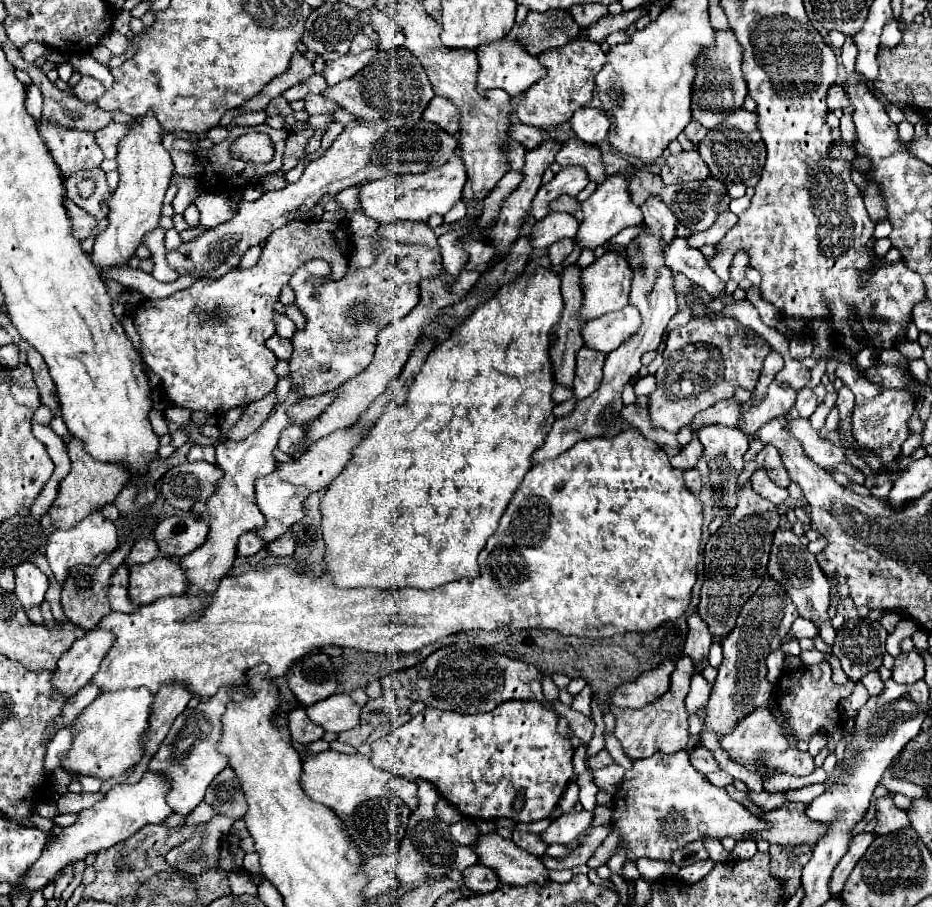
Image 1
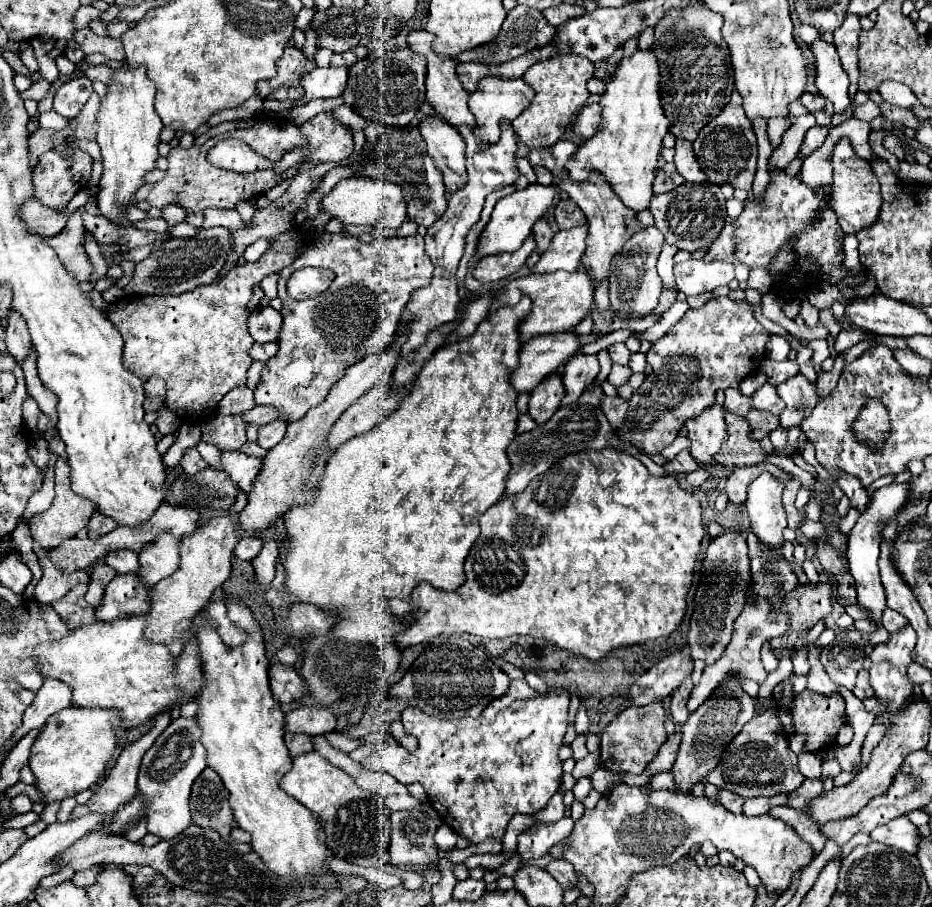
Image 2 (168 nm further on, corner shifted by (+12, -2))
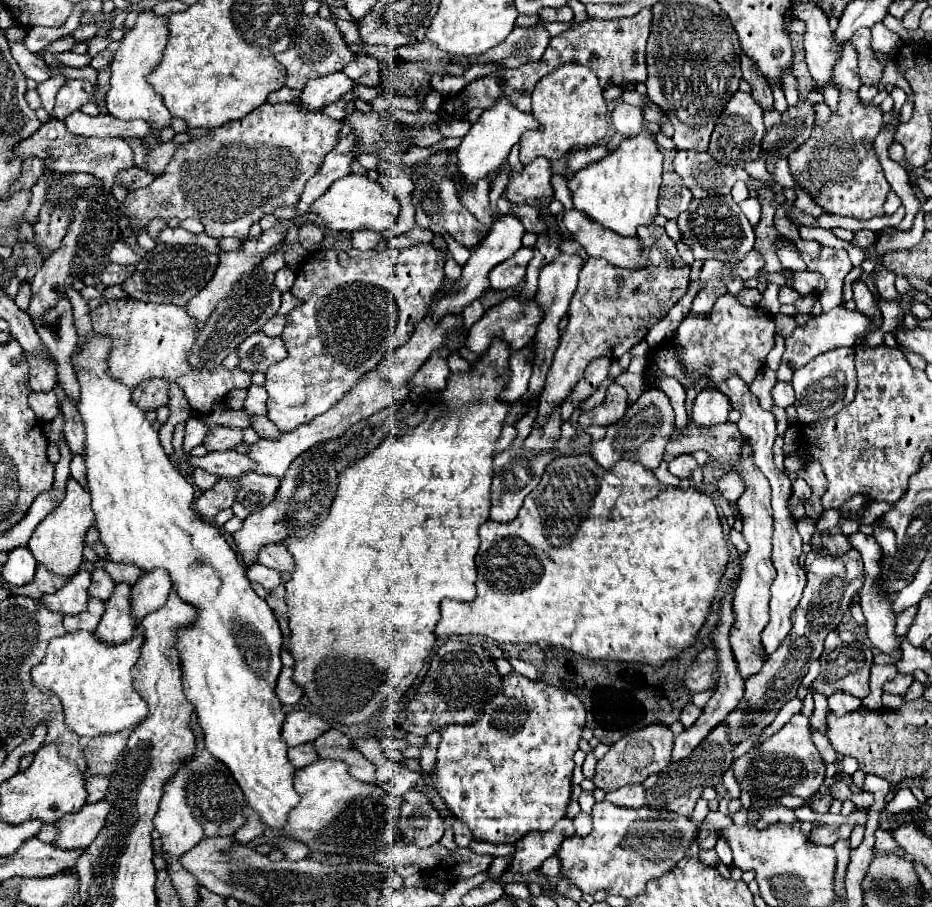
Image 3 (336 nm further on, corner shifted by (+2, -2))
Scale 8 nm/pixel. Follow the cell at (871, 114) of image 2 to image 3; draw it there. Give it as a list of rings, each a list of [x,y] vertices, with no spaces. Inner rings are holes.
[[[847,43],[837,67],[833,67],[833,83],[839,87],[839,105],[831,113],[831,119],[821,127],[813,127],[811,137],[789,153],[789,171],[795,183],[809,195],[813,201],[823,207],[825,213],[871,219],[883,215],[883,203],[891,191],[881,163],[873,151],[873,141],[881,129],[883,113],[875,105],[863,107],[859,103],[859,69],[857,69],[857,51]]]

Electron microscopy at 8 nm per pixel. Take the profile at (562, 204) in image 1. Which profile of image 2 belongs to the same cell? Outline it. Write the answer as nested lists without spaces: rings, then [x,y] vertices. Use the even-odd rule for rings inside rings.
[[[569,201],[567,207],[565,205],[557,205],[555,207],[555,219],[557,219],[559,229],[571,229],[575,225],[583,225],[585,223],[583,211],[573,201]]]

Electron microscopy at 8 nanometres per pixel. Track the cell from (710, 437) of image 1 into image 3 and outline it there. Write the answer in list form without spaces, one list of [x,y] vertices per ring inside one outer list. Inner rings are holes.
[[[703,389],[693,405],[693,421],[697,425],[713,425],[713,423],[725,423],[727,415],[731,411],[731,403],[727,395],[723,395],[717,389]]]

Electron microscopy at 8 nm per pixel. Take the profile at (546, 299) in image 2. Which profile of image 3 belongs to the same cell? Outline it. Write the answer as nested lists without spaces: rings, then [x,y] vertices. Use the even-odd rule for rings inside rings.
[[[509,297],[509,299],[501,301],[499,305],[491,307],[489,311],[485,311],[485,315],[469,329],[465,347],[477,355],[483,355],[491,347],[493,339],[503,339],[513,351],[517,351],[517,349],[521,349],[533,341],[541,317],[543,317],[543,311],[537,307],[537,303],[533,299],[521,301],[519,297]]]

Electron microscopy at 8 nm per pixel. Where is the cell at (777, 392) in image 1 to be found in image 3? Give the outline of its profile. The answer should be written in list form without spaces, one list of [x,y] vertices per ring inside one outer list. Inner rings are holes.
[[[779,381],[775,387],[773,387],[773,401],[777,407],[789,407],[795,403],[795,393],[793,393],[793,387],[791,383],[783,383]]]

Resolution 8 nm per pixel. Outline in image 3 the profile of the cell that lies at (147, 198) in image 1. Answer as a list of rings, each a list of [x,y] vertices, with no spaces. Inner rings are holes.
[[[143,9],[135,25],[121,39],[121,45],[115,51],[115,57],[111,63],[111,89],[107,91],[107,109],[117,119],[125,119],[125,121],[147,119],[153,127],[153,135],[147,139],[141,139],[145,145],[159,143],[157,137],[161,129],[169,127],[169,121],[171,121],[171,113],[165,109],[161,95],[157,95],[153,87],[145,81],[145,75],[149,75],[163,57],[163,49],[167,45],[167,17],[169,15],[153,13],[153,9]]]

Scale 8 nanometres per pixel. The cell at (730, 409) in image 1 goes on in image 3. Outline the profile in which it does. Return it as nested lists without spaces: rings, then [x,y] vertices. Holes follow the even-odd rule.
[[[765,367],[765,371],[761,371],[761,375],[757,375],[757,379],[751,383],[751,393],[759,399],[759,405],[763,409],[771,409],[773,407],[773,399],[771,399],[771,389],[777,383],[777,375],[773,369]]]

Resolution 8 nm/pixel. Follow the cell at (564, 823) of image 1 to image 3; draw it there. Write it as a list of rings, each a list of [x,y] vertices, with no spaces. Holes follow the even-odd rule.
[[[561,819],[551,831],[539,833],[533,831],[515,843],[515,855],[507,871],[511,873],[529,873],[541,867],[541,863],[557,853],[557,847],[563,839],[575,835],[571,819]]]

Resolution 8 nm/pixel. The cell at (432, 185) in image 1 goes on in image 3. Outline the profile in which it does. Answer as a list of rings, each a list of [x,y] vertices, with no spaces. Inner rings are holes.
[[[351,173],[339,179],[337,183],[333,183],[333,187],[329,187],[329,191],[321,199],[317,199],[317,203],[313,203],[313,213],[331,231],[353,233],[353,231],[373,229],[373,231],[385,233],[387,229],[393,227],[393,223],[399,217],[399,201],[393,197],[393,193],[389,193],[375,181],[369,181],[367,177]]]

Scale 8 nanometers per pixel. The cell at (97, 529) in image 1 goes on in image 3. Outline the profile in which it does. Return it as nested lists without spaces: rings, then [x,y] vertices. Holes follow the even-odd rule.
[[[79,571],[69,579],[69,583],[65,583],[55,593],[43,595],[41,601],[45,603],[45,607],[49,607],[49,611],[57,611],[63,615],[77,615],[87,607],[89,585],[91,585],[91,575],[87,571]]]

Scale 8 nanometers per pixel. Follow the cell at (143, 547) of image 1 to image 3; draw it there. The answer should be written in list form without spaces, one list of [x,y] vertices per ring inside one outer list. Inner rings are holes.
[[[105,563],[103,567],[105,571],[109,571],[109,577],[113,579],[113,583],[131,583],[131,587],[137,583],[137,579],[141,577],[139,567],[135,565],[125,565],[125,563]]]

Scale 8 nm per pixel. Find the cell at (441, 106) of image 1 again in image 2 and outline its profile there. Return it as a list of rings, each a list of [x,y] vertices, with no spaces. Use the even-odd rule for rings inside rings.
[[[425,115],[417,129],[427,143],[427,153],[435,159],[437,169],[443,173],[445,187],[451,191],[463,187],[467,183],[465,141],[459,131],[437,115]]]

